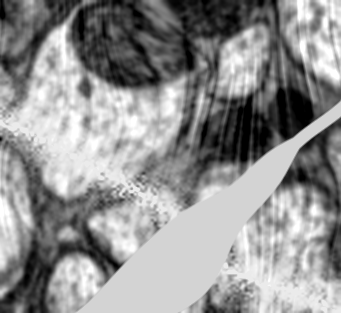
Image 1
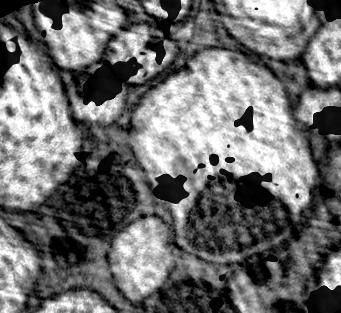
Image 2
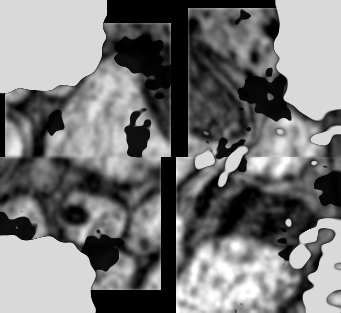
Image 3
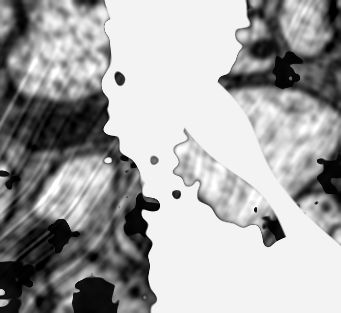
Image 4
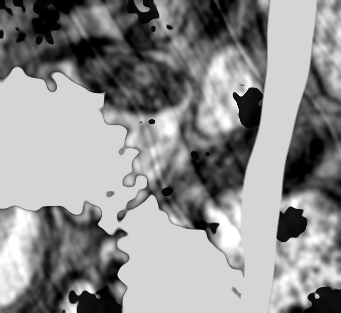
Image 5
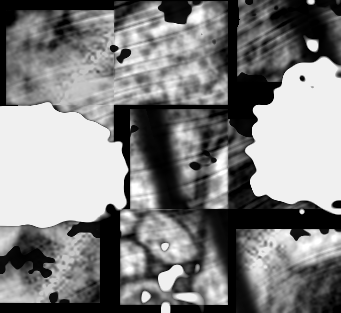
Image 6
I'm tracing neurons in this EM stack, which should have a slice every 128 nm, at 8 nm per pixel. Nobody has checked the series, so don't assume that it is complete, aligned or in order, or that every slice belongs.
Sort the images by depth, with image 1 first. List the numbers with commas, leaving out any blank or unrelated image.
1, 2, 5, 3, 4, 6

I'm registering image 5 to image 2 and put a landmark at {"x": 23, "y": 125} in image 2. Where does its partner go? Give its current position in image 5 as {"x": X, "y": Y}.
{"x": 285, "y": 270}

